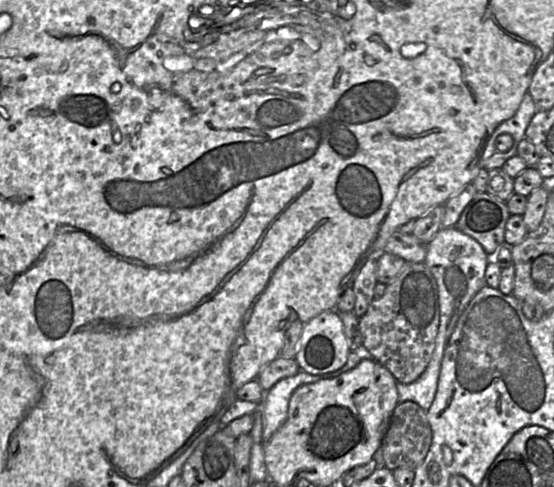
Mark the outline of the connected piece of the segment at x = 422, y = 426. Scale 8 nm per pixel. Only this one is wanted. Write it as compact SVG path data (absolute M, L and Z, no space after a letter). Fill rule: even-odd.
M413 401L398 403L393 411L382 442L385 467L391 471L400 467L415 471L430 449L432 436L432 429L427 419L427 411Z

